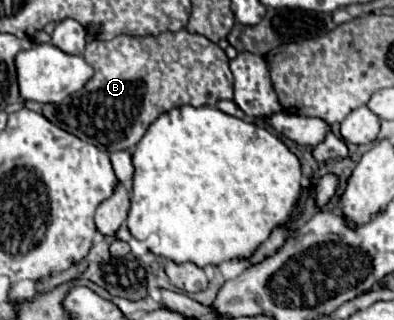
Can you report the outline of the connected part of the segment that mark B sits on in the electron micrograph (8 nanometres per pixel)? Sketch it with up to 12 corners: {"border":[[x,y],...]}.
{"border":[[185,30],[93,40],[95,70],[41,114],[115,152],[161,114],[233,98],[229,58]]}

